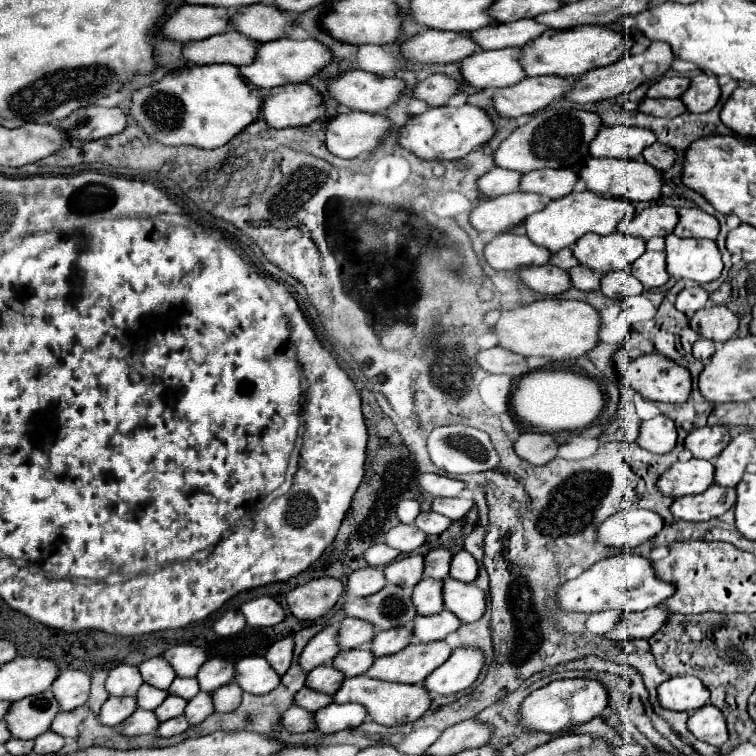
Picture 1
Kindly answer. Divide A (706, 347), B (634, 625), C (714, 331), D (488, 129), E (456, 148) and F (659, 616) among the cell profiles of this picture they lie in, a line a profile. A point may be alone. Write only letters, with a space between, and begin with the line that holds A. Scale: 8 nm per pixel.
A
B F
C
D E

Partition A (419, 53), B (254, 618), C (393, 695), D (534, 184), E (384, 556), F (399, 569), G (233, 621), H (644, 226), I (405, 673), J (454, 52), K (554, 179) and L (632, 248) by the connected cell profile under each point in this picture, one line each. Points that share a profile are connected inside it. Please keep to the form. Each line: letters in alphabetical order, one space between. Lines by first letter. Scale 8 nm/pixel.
A J
B
C
D K
E
F
G
H
I
L

